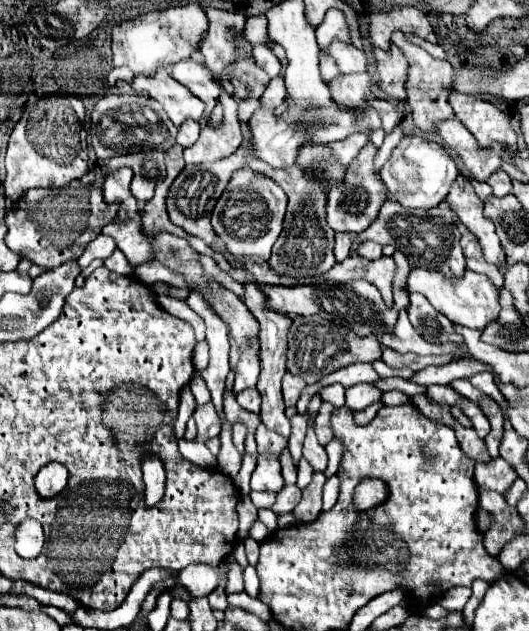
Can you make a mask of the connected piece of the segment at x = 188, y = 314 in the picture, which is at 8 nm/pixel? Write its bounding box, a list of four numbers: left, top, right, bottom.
[159,295,205,341]

